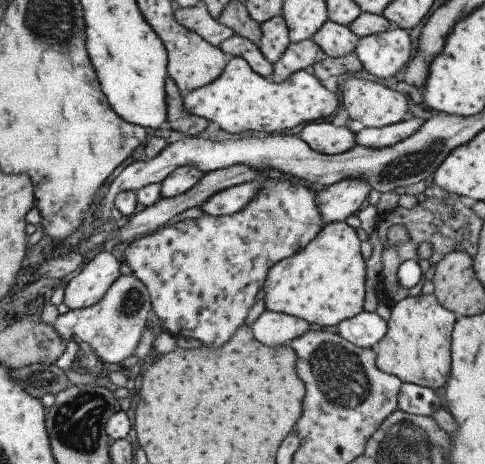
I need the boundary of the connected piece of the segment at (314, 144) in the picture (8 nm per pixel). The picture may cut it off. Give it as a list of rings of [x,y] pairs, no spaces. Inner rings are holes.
[[[324,121],[306,123],[298,135],[316,152],[325,155],[345,153],[357,145],[357,134],[346,125],[336,126]]]

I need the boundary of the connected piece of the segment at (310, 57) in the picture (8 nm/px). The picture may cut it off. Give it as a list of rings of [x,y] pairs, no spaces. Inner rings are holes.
[[[312,39],[291,42],[284,54],[273,63],[271,80],[276,84],[283,83],[291,74],[320,62],[324,57],[323,50]]]

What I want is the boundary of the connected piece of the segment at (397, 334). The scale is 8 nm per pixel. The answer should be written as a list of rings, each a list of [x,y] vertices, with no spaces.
[[[420,294],[408,297],[391,307],[391,317],[387,321],[387,333],[375,347],[376,366],[383,372],[397,376],[402,383],[414,383],[423,387],[442,388],[450,372],[450,340],[456,316],[445,309],[432,295]]]

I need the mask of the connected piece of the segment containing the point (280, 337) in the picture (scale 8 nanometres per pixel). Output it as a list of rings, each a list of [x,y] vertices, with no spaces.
[[[258,309],[250,328],[262,344],[278,347],[300,338],[309,331],[310,325],[307,320],[292,315]]]

